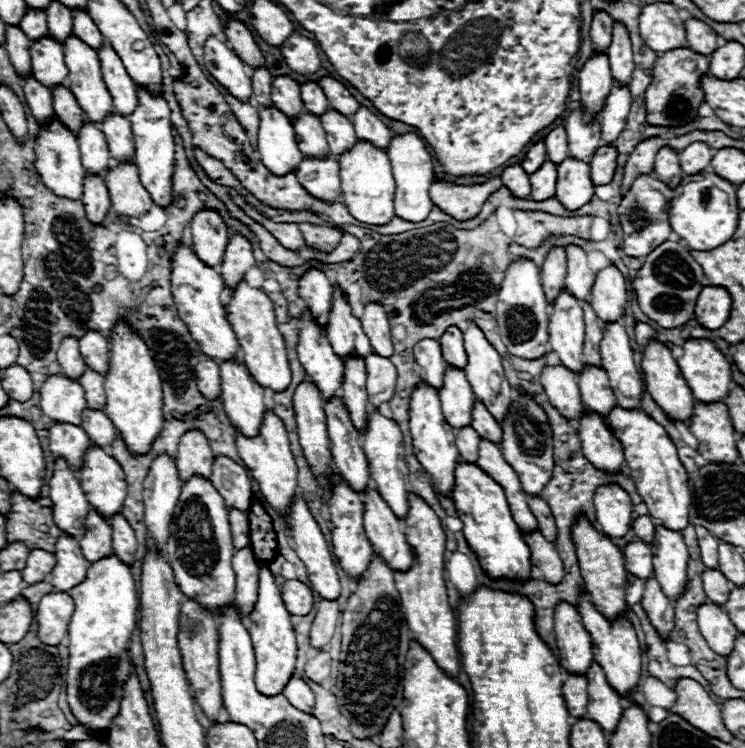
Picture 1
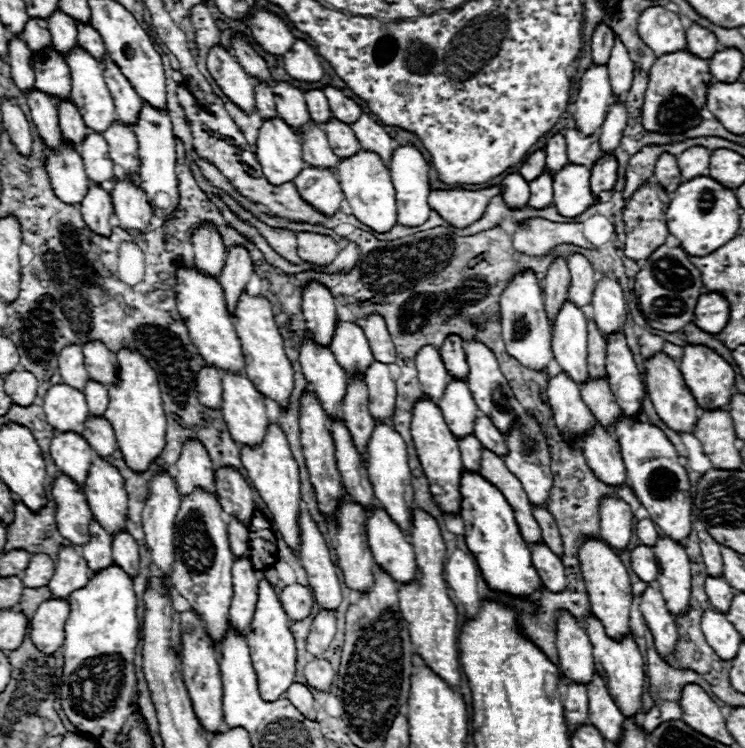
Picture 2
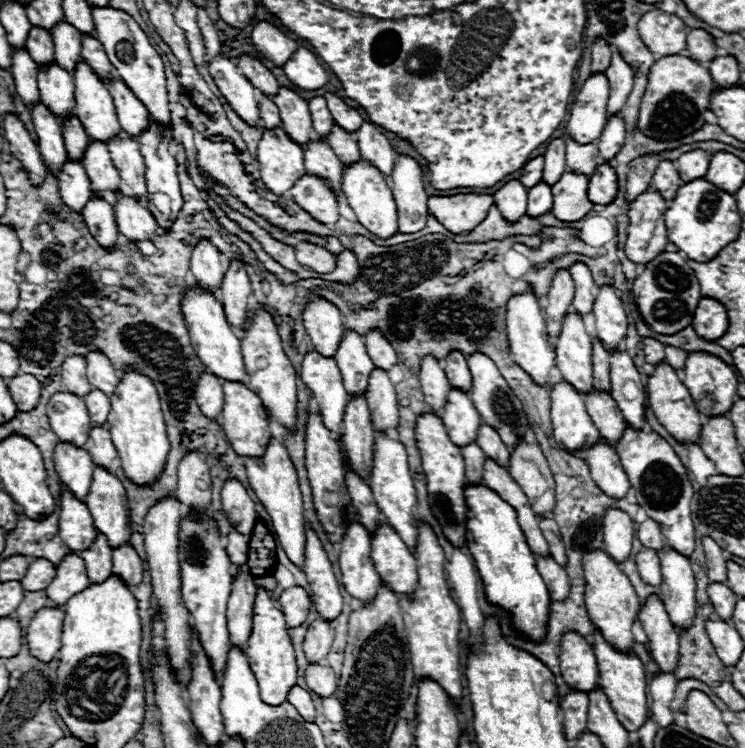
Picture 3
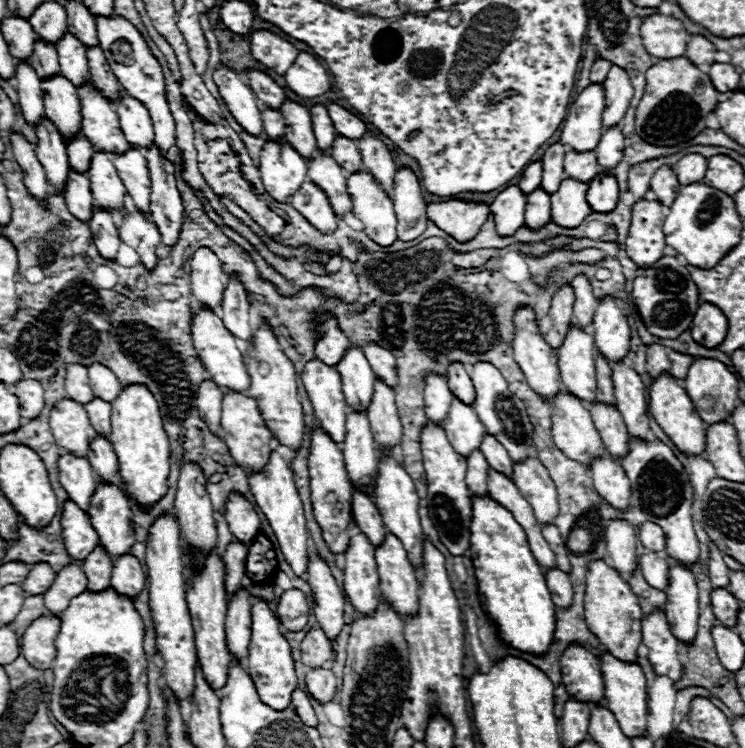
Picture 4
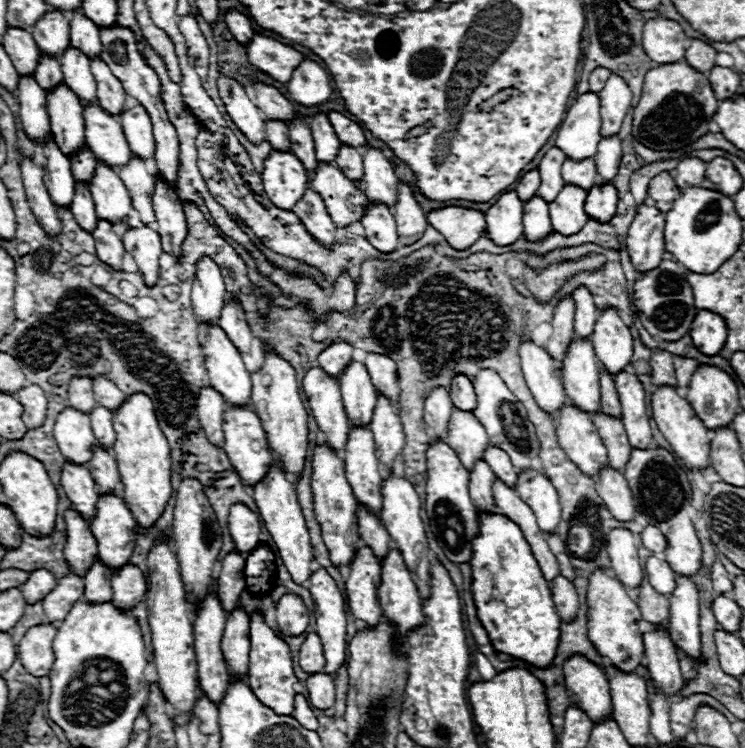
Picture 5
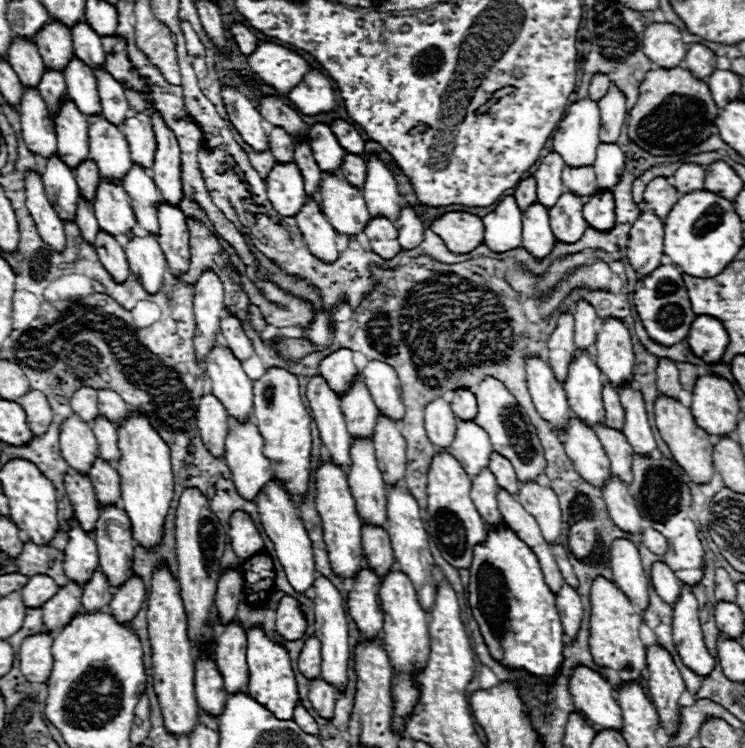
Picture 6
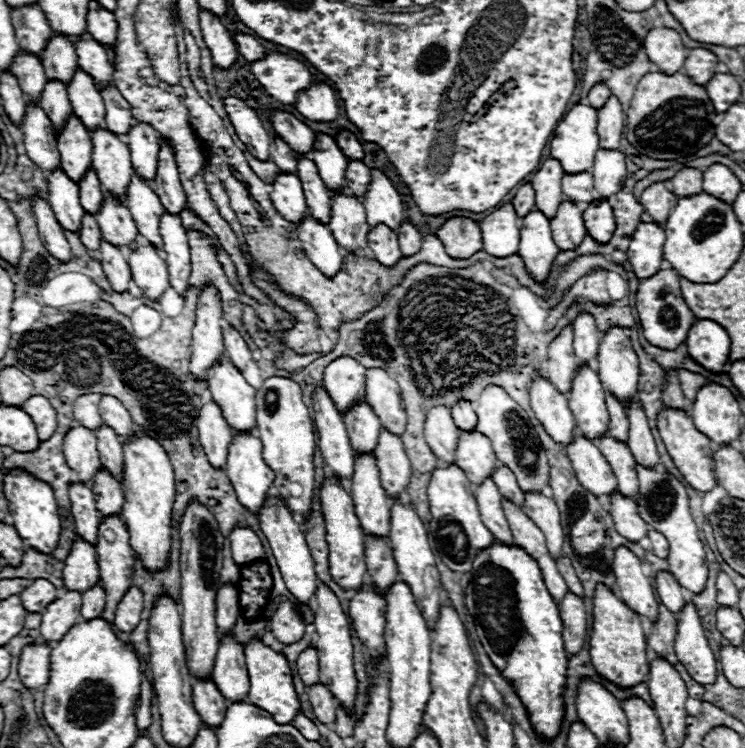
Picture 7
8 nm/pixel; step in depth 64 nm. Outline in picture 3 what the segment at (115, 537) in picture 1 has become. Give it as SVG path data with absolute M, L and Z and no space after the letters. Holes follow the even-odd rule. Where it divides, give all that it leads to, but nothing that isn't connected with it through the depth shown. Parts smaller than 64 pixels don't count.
M130 542L114 548L112 556L114 556L112 572L122 576L122 580L128 586L136 586L142 582L142 558L138 556L138 552L132 548Z

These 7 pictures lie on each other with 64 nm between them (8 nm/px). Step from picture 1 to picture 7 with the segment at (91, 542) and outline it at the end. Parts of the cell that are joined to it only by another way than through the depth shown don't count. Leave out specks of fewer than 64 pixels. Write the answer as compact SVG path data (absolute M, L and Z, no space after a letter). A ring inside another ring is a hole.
M98 580L98 584L94 584L88 592L82 594L82 618L90 620L90 618L98 618L102 616L106 608L106 592L102 588L102 582Z

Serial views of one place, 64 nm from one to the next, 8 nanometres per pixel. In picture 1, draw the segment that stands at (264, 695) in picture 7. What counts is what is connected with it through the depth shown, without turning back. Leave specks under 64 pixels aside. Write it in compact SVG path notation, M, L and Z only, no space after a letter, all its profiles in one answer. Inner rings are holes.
M260 564L258 574L258 600L254 604L254 610L248 618L248 632L254 644L256 654L256 686L262 694L272 696L282 692L286 686L294 664L296 664L296 638L294 638L294 626L290 622L290 612L286 610L280 588L276 584L276 578L272 576L268 564Z

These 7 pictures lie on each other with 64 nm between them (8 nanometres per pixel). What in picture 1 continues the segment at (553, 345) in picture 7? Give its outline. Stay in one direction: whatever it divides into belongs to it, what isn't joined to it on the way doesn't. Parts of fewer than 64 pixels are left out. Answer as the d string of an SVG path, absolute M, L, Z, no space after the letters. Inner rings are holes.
M552 246L542 264L542 286L550 304L558 296L558 290L564 288L564 276L566 276L566 252L562 246Z

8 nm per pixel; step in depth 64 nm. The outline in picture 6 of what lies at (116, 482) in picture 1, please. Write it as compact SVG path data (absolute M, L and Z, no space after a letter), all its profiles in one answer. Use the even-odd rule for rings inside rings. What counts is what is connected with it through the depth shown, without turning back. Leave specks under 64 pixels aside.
M104 506L100 508L100 518L94 526L94 540L100 554L100 570L108 576L108 582L112 586L122 584L132 574L132 556L136 540L132 538L132 524L128 520L128 514L118 506Z

